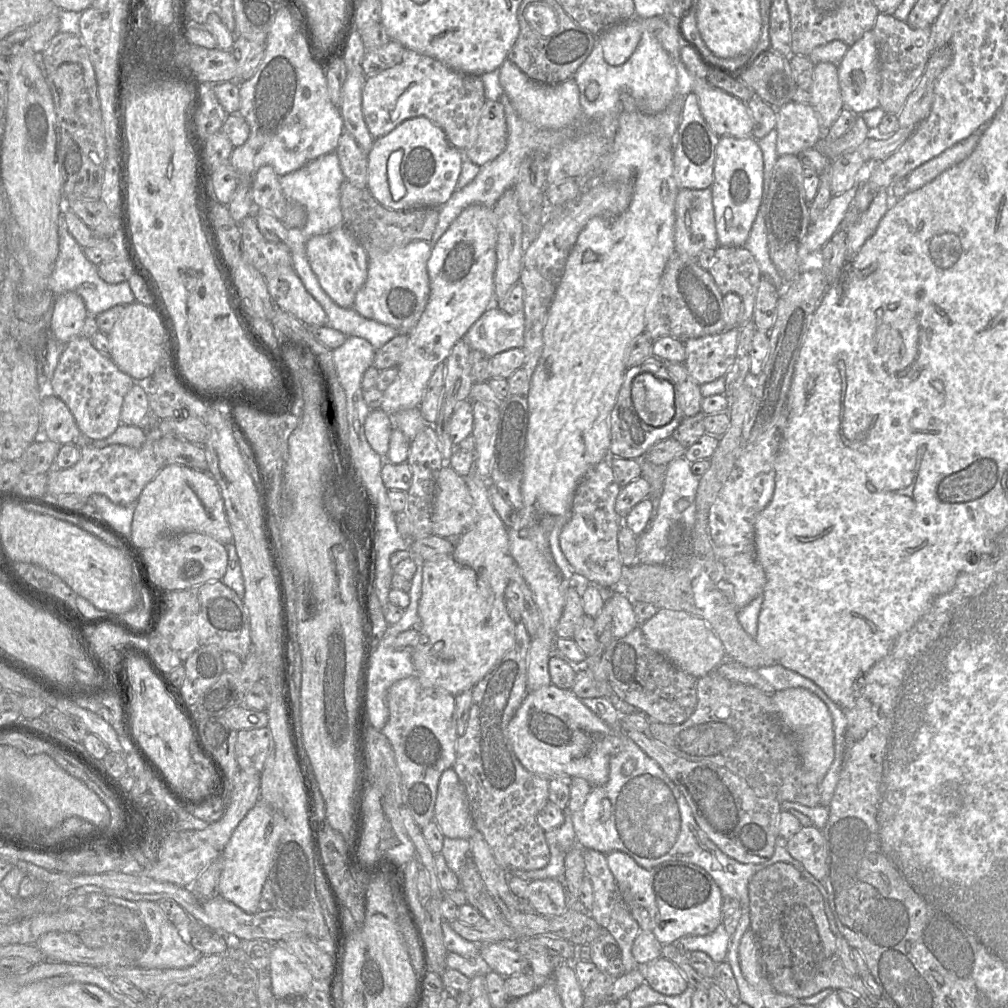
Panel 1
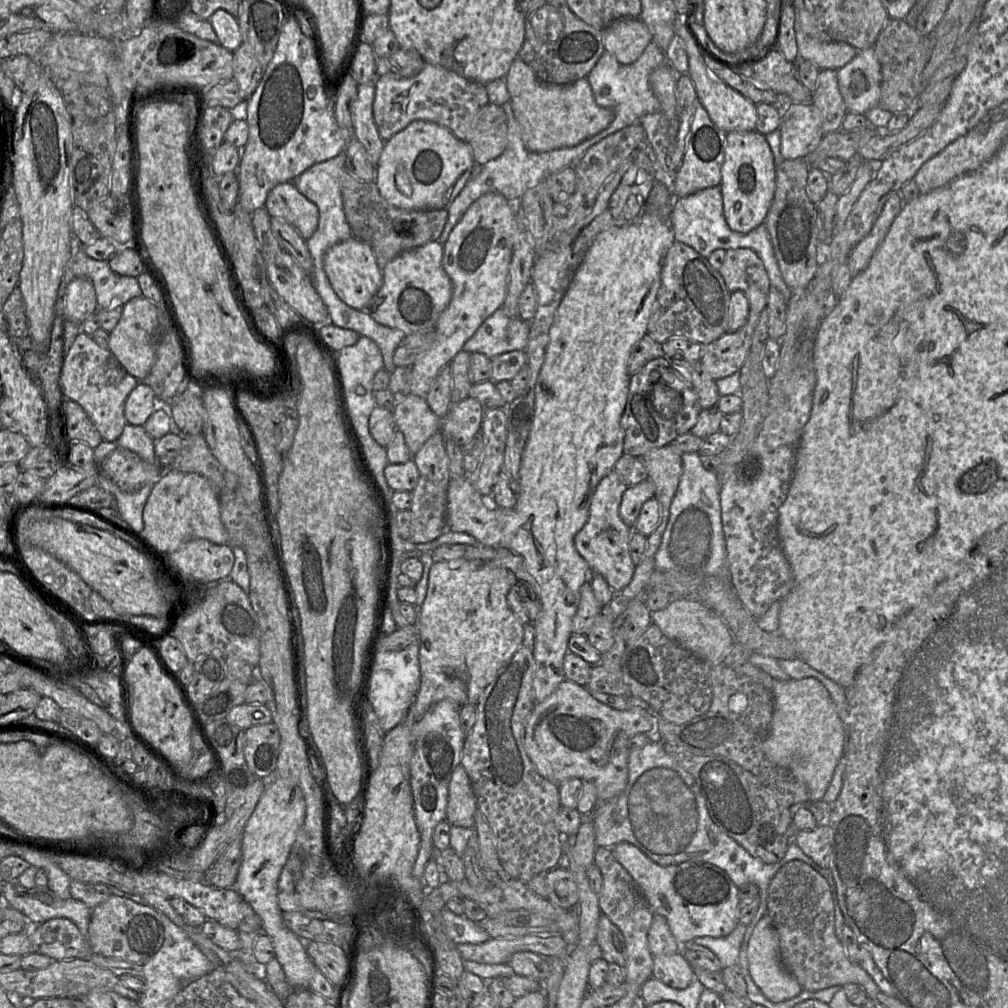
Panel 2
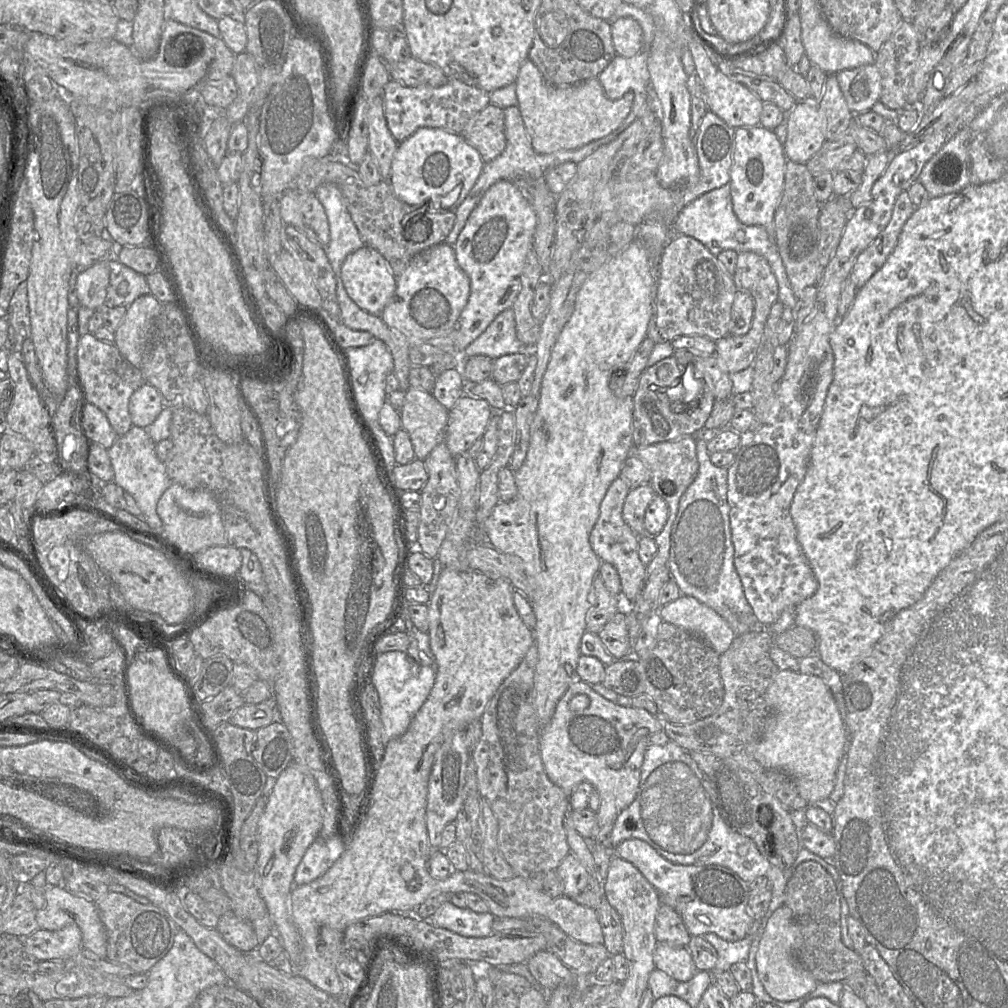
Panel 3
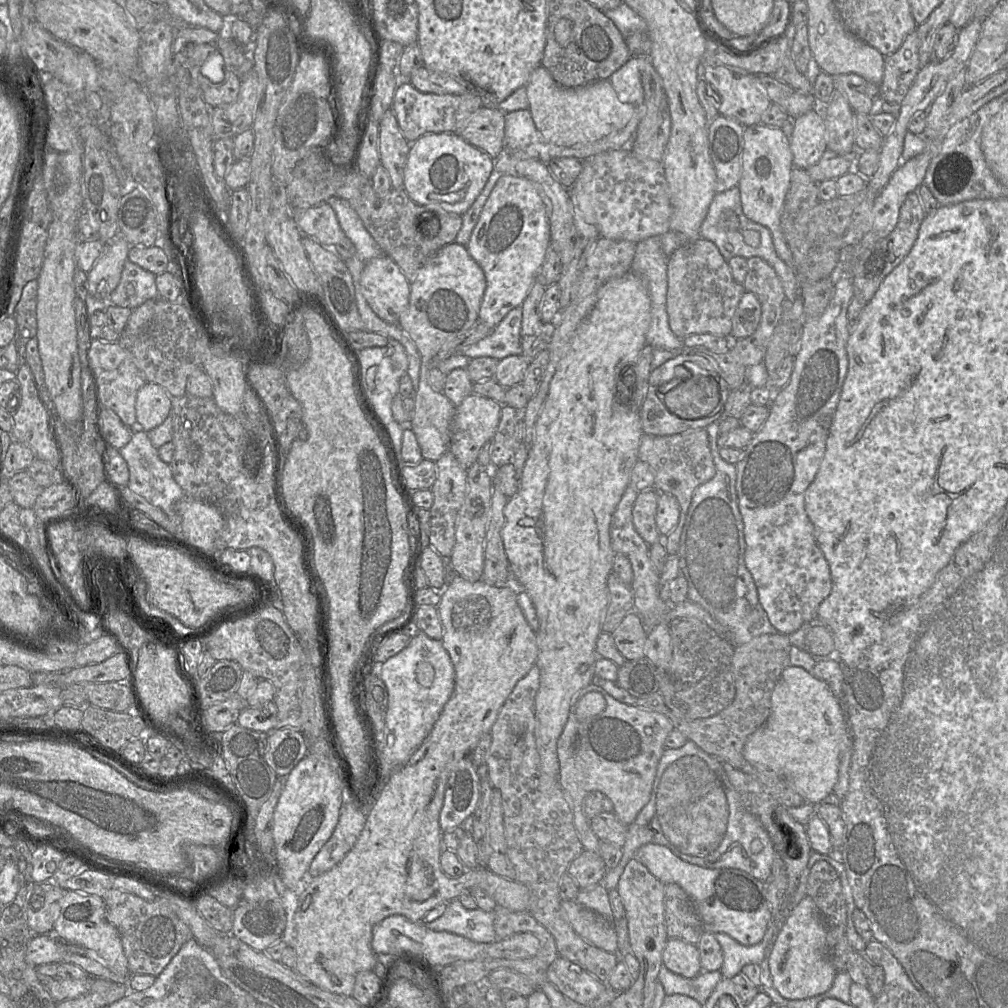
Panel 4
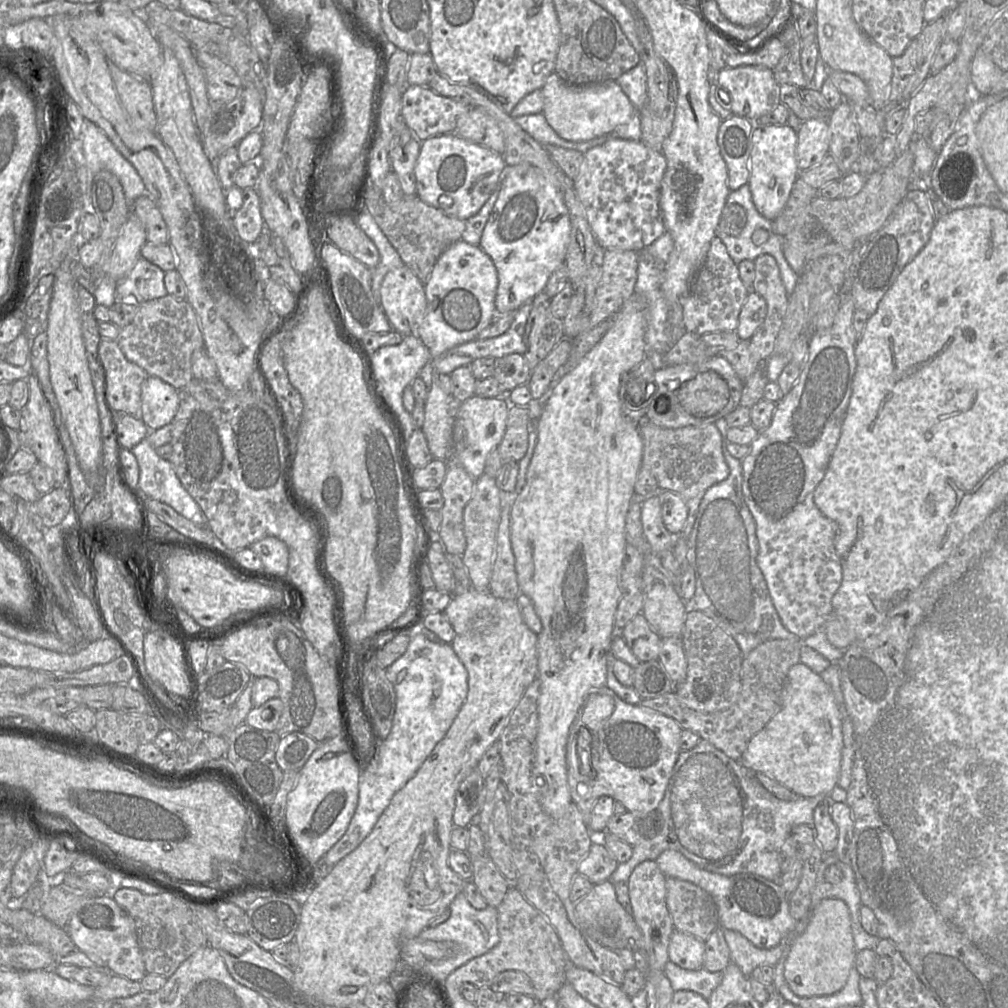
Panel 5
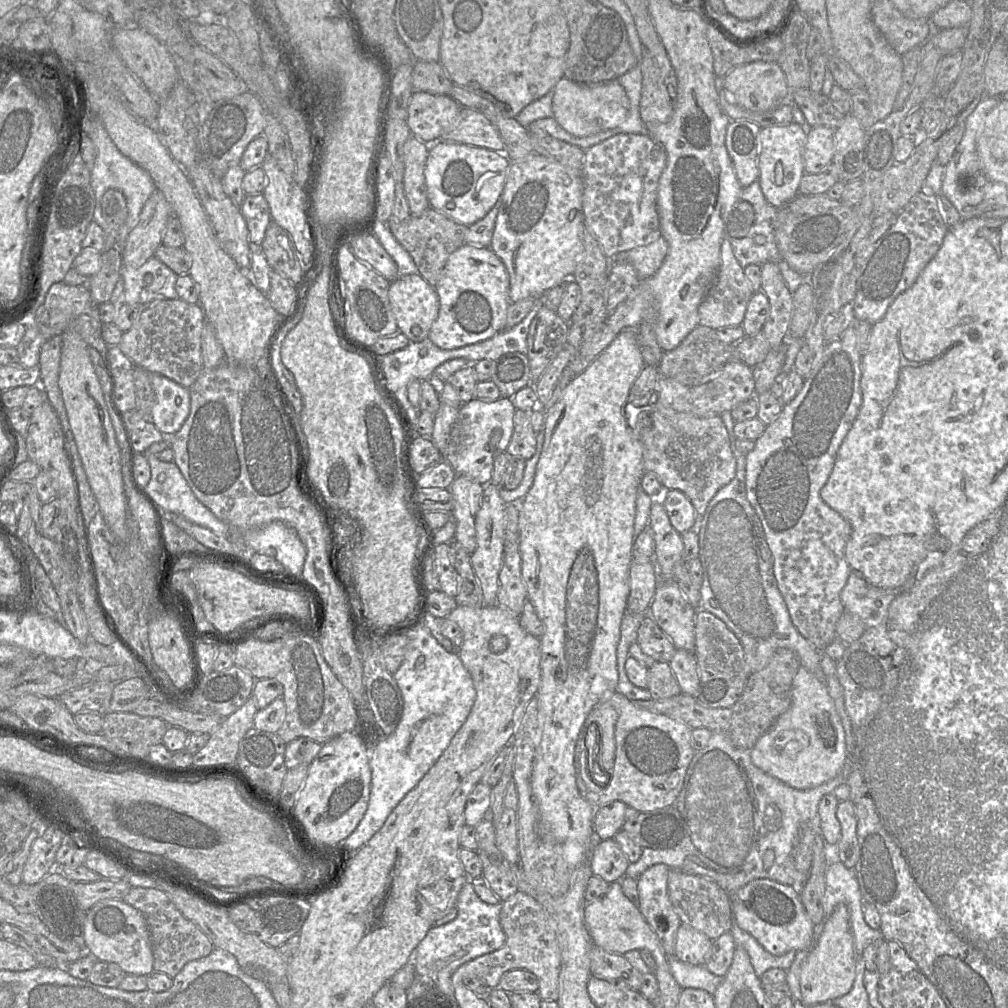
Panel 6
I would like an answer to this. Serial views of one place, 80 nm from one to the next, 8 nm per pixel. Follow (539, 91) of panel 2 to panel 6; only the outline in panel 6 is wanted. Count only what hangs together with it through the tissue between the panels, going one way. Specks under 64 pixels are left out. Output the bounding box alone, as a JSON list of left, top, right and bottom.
[552,78,630,137]

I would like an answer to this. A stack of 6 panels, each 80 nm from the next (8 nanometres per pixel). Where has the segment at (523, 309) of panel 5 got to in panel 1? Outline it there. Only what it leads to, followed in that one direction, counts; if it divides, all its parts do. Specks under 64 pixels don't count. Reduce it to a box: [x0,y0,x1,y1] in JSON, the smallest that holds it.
[463,305,524,358]

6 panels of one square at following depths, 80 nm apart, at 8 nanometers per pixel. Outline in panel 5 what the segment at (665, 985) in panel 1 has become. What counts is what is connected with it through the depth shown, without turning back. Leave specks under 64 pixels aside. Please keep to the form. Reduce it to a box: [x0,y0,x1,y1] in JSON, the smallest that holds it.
[668,930,705,970]

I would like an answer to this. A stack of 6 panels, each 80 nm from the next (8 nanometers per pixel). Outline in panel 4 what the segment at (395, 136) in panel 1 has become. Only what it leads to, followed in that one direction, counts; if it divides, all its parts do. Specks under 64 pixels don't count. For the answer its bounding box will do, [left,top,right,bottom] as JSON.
[404,133,494,215]

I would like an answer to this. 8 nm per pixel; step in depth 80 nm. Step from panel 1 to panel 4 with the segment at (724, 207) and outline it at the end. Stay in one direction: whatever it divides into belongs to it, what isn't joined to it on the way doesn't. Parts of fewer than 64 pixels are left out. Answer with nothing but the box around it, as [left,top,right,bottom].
[737,123,793,266]

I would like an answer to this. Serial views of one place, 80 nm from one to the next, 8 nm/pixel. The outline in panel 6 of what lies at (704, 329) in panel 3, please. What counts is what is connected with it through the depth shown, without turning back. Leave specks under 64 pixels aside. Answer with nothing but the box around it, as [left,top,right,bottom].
[698,239,753,330]

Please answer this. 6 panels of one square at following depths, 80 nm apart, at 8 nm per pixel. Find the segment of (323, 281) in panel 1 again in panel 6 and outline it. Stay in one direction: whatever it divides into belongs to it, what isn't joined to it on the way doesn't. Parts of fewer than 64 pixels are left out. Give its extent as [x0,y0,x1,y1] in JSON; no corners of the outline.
[388,274,439,342]

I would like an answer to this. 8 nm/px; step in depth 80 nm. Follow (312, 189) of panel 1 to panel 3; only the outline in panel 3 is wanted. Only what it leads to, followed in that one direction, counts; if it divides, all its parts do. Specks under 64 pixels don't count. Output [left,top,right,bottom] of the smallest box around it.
[314,184,366,277]

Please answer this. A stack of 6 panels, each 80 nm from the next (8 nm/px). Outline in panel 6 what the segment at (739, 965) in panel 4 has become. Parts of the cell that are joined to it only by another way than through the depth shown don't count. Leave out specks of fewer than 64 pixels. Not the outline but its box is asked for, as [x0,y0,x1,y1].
[729,925,797,977]

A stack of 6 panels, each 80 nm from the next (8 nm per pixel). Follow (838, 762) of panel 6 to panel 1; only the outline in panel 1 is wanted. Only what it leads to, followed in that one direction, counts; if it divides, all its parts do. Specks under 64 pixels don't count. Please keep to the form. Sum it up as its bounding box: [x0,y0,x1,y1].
[771,688,835,788]

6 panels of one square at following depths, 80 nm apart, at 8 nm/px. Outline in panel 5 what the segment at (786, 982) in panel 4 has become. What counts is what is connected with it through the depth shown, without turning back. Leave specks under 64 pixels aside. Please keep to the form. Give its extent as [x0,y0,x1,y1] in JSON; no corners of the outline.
[779,899,856,998]

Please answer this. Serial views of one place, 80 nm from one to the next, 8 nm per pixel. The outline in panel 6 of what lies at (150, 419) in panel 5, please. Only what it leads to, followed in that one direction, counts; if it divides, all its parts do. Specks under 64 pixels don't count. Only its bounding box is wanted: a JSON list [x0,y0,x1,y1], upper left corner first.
[150,373,189,434]

